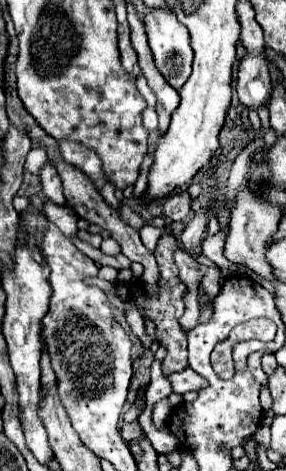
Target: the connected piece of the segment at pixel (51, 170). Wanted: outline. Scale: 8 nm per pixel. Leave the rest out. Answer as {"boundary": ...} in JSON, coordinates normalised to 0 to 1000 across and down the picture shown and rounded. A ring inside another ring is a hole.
{"boundary":[[[192,355],[147,357],[133,369],[150,410],[196,433],[224,437],[231,425],[220,414],[213,380]]]}

